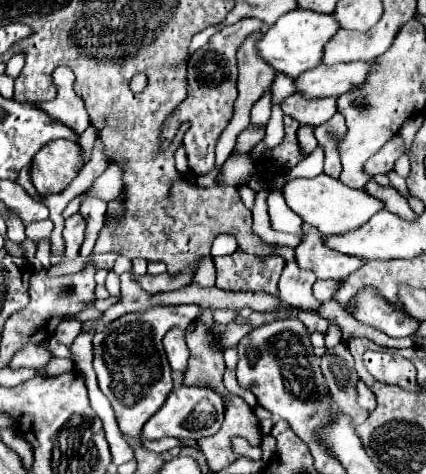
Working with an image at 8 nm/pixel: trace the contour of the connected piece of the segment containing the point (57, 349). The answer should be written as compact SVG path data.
M50 338L50 340L46 340L46 342L42 342L54 356L58 356L58 358L70 358L72 356L72 352L70 352L70 348L68 346L62 346L62 344L58 344L54 338Z

